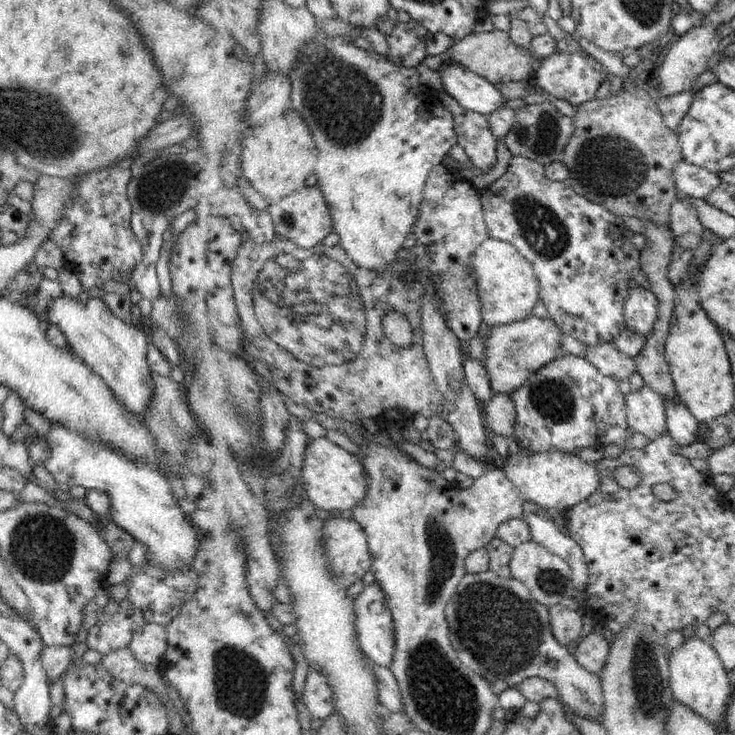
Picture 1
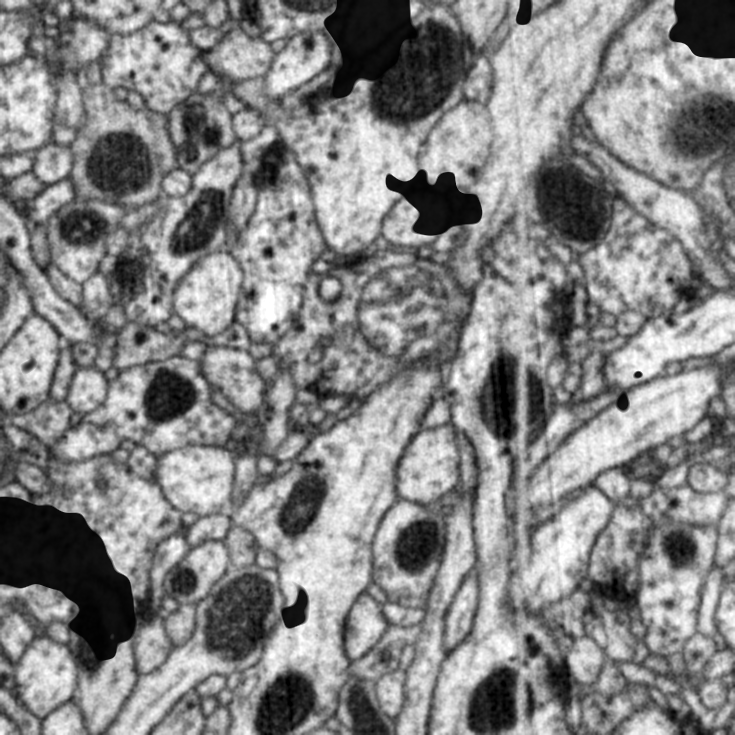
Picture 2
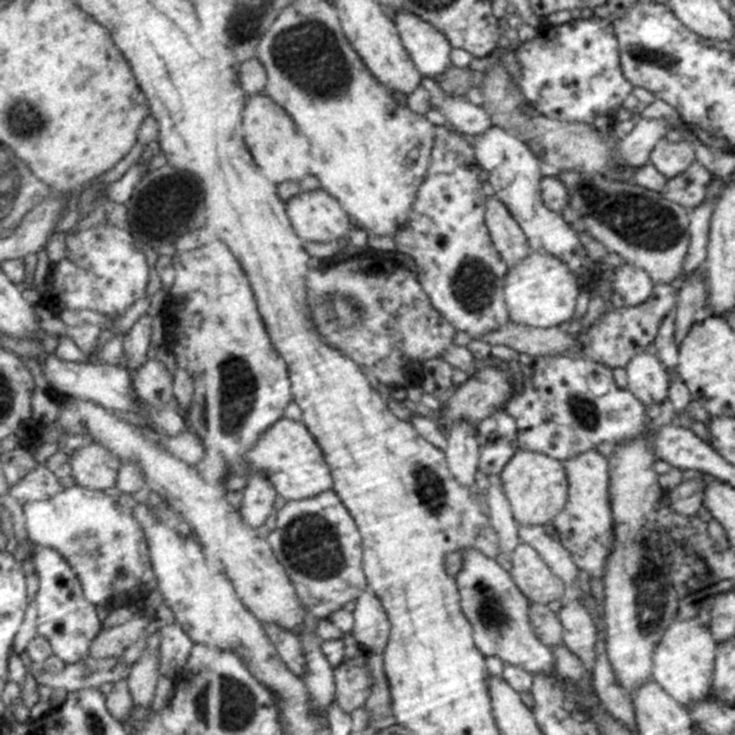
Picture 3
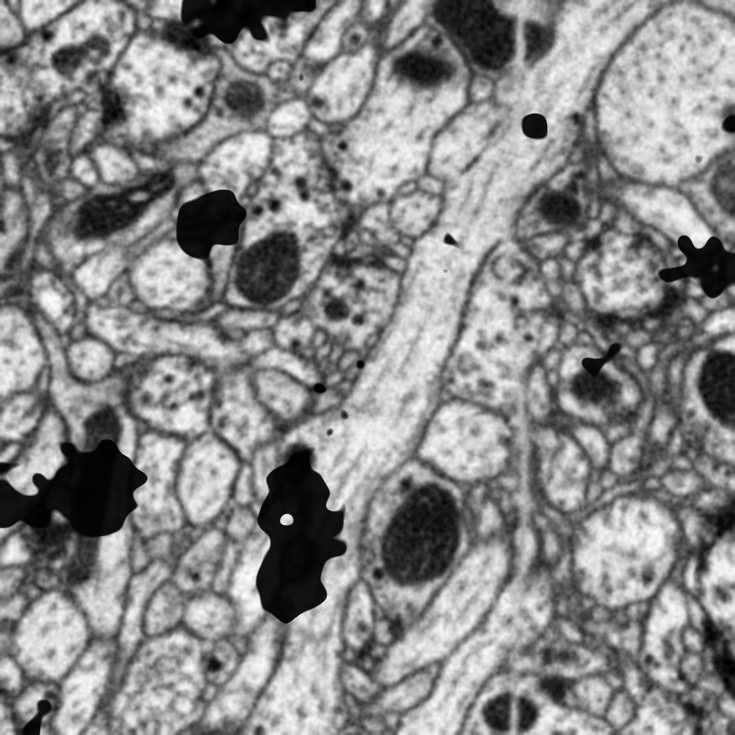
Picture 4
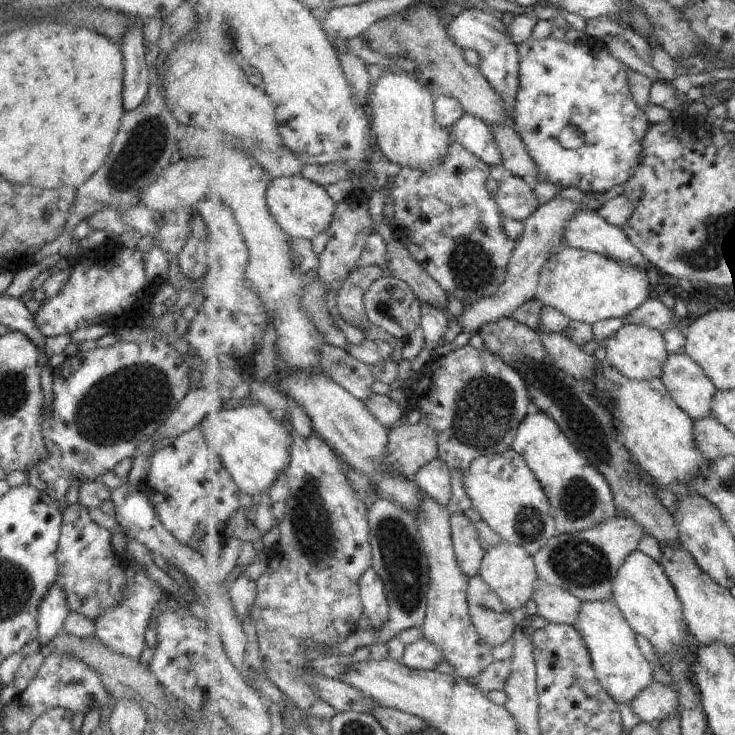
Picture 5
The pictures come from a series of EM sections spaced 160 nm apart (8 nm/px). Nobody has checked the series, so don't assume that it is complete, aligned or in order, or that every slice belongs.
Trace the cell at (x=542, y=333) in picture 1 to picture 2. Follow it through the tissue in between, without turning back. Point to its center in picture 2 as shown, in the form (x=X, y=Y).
(x=232, y=372)

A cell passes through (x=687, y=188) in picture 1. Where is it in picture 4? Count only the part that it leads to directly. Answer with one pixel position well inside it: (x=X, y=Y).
(x=87, y=126)

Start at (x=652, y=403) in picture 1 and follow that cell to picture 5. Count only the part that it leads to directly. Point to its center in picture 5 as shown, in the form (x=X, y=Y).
(x=639, y=353)

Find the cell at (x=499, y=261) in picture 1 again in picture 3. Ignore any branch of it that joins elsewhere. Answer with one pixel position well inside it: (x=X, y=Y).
(x=542, y=292)

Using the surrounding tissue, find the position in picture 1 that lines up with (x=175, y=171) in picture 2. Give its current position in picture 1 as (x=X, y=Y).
(x=556, y=171)

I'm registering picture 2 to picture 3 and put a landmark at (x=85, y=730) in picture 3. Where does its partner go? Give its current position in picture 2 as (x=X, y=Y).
(x=649, y=730)

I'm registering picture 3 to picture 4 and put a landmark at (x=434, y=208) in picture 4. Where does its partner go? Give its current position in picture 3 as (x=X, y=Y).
(x=290, y=204)

